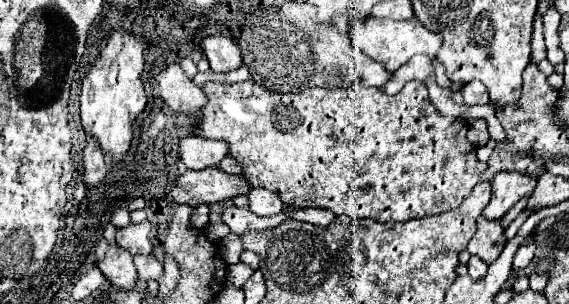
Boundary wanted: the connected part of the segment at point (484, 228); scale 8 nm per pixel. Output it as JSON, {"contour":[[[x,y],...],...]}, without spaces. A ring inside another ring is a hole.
{"contour":[[[484,217],[478,219],[478,231],[472,237],[472,243],[468,245],[468,251],[472,255],[478,255],[484,263],[492,263],[500,251],[504,249],[504,229],[498,221],[488,221]]]}

